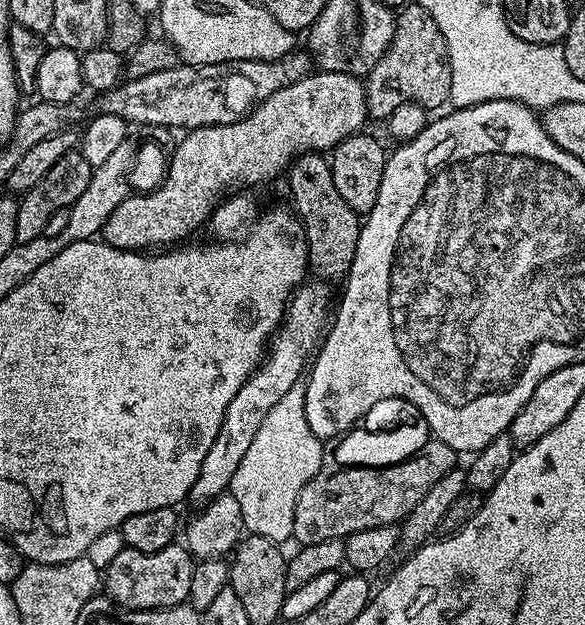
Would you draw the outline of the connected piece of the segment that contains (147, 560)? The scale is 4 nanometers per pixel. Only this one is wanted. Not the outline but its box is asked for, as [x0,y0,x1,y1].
[101,542,196,608]

